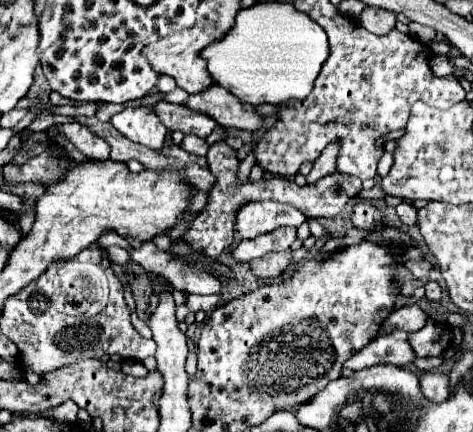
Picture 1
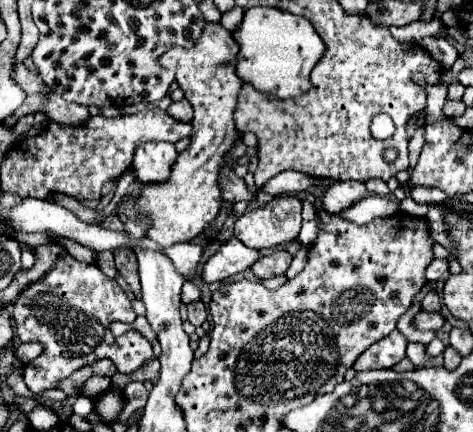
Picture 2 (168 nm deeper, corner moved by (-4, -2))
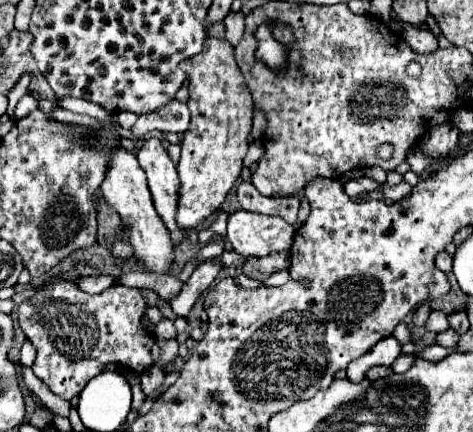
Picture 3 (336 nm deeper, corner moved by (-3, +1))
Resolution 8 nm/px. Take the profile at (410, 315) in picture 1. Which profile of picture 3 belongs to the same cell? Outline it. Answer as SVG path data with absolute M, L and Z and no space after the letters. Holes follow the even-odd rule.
M431 311L429 319L427 319L427 325L425 325L427 331L431 333L441 333L445 329L449 329L449 323L447 323L447 315L443 311Z

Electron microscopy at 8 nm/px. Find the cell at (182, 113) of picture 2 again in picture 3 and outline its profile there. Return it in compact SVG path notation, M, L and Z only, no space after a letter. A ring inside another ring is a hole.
M169 101L169 105L163 105L161 109L155 109L153 113L139 115L137 123L131 127L133 137L143 137L151 131L161 133L183 133L189 127L189 109L185 103Z

